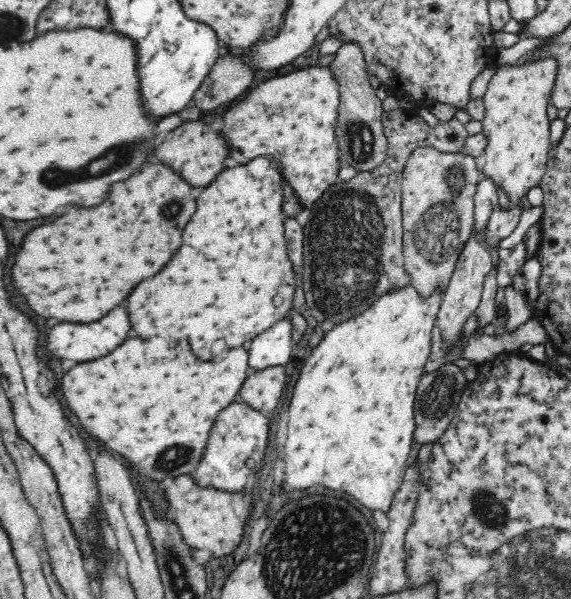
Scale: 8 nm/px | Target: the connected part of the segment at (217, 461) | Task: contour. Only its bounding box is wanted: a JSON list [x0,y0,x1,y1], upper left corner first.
[188,403,270,493]

